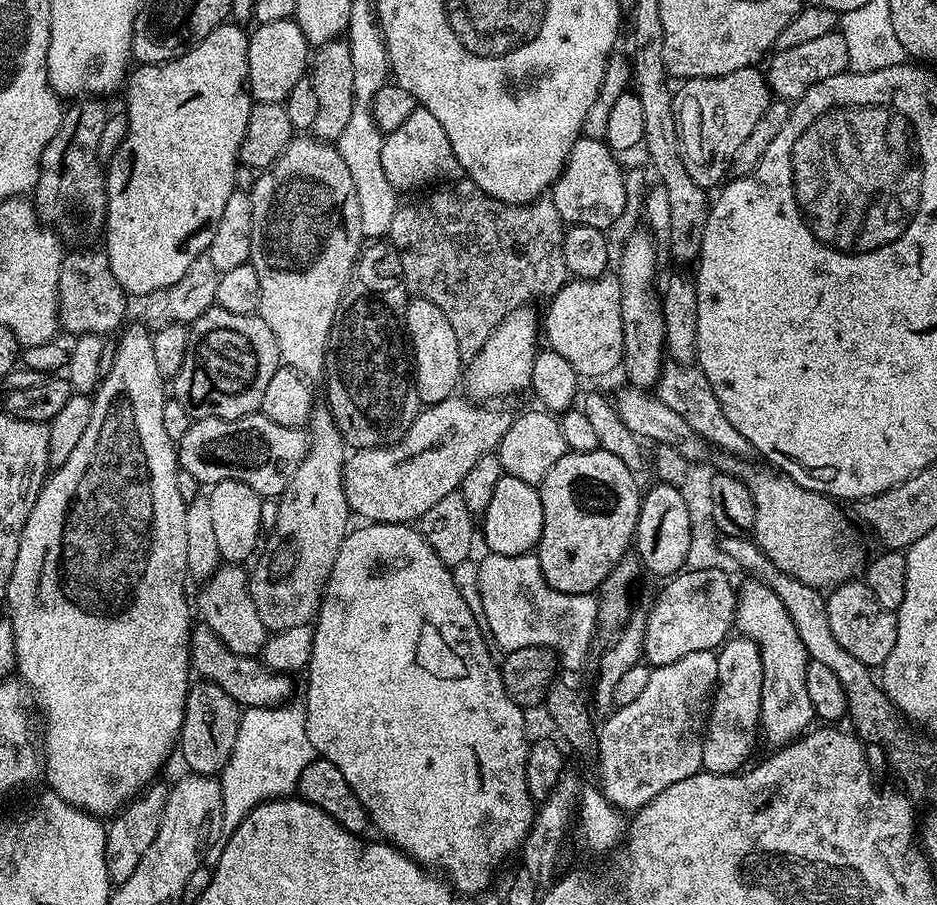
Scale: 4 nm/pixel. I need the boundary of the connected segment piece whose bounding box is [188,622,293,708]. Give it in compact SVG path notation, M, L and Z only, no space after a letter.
M202 622L197 623L192 629L192 637L188 643L188 659L190 668L197 677L203 678L209 684L222 686L230 698L234 698L244 708L279 708L281 704L287 704L293 698L291 675L282 672L273 672L271 668L264 667L257 657L234 654Z

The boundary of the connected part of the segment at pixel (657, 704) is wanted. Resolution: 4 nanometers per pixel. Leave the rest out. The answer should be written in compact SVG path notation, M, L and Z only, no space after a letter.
M694 651L676 662L653 667L638 698L605 719L597 733L598 786L618 810L634 812L667 786L703 769L703 735L716 680L716 652Z

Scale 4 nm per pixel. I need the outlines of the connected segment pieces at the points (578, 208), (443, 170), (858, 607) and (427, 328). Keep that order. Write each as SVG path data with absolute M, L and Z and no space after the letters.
M581 135L574 142L570 154L566 158L560 177L550 189L550 198L554 206L558 206L558 214L564 219L565 225L581 224L582 226L594 226L601 230L611 229L614 222L626 208L626 182L624 181L625 169L620 168L617 153L613 152L603 140L595 140L589 136Z
M419 106L412 111L410 118L406 118L406 122L402 122L402 126L384 136L382 170L386 170L386 182L390 182L390 186L400 194L411 188L427 189L437 182L452 182L461 175L460 163L458 158L454 158L450 138L446 138L442 122L438 122L430 110Z
M856 578L835 585L827 593L826 599L826 618L830 620L834 642L873 670L883 666L886 658L890 658L890 650L894 650L894 642L898 642L896 613L879 604L878 598L874 598L874 594L870 594L865 584Z
M423 298L409 299L408 306L404 309L404 326L410 341L416 393L420 396L421 405L437 404L450 399L462 380L462 357L458 338L454 338L454 326L450 326L446 314L442 314L442 310L434 306L434 302Z

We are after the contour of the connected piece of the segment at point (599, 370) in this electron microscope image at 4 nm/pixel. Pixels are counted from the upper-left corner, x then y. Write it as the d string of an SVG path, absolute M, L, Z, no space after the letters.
M605 274L597 280L569 279L555 296L547 301L548 313L542 316L542 336L551 351L562 354L576 375L608 376L621 367L624 359L624 331L622 330L622 298L620 281Z

